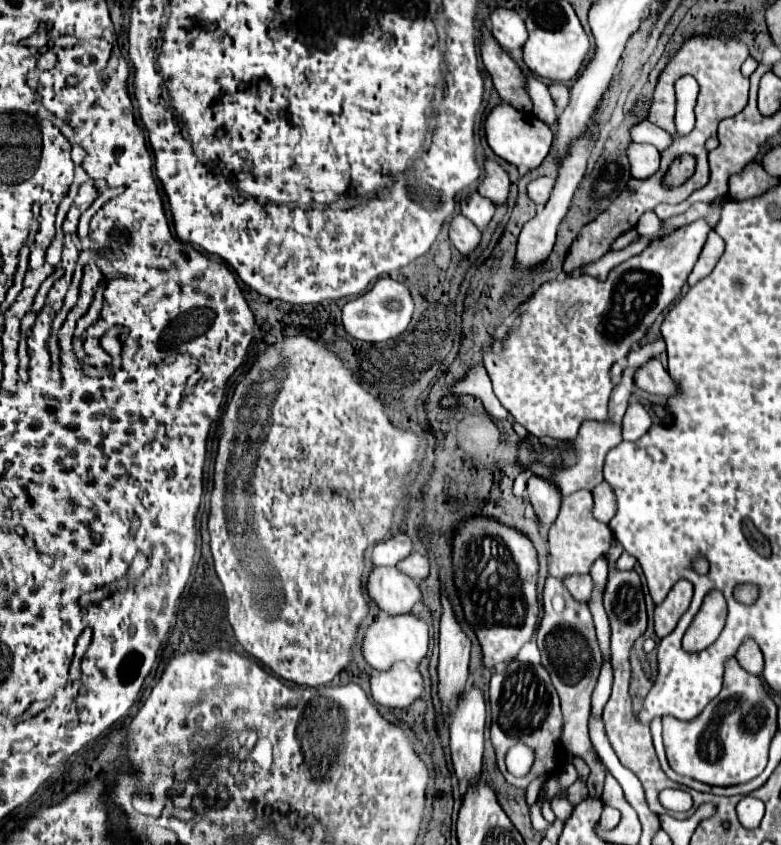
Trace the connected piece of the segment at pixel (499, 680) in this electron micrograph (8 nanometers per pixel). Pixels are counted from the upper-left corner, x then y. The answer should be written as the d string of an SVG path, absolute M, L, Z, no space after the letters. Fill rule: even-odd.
M511 661L501 673L493 673L491 683L489 683L489 695L491 695L491 715L493 715L493 725L490 726L490 740L495 747L497 753L497 763L499 763L499 771L503 773L503 777L519 787L519 789L527 789L529 783L537 777L543 779L541 785L541 813L545 817L545 821L553 823L553 811L551 811L551 803L547 799L543 799L545 793L545 785L549 781L549 777L561 769L563 759L565 759L565 751L563 751L563 741L561 741L561 733L563 733L563 715L561 715L561 703L559 703L559 695L551 683L551 677L547 675L547 671L543 671L541 665L529 665L529 663L519 663L519 661ZM517 741L529 745L535 751L535 765L529 771L527 777L513 777L507 767L505 767L505 755L509 751L509 747L513 747Z

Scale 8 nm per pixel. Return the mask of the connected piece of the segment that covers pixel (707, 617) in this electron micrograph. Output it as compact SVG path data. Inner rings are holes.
M711 591L703 599L703 605L701 605L699 613L695 615L693 623L689 625L685 637L682 639L683 649L687 653L707 649L721 635L721 631L725 627L725 619L727 619L725 597L717 591Z

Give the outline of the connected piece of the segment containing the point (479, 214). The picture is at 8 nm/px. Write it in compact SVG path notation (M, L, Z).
M477 191L463 197L461 199L461 213L479 229L485 231L493 213L495 213L495 205L491 201L487 201L485 197L481 197Z

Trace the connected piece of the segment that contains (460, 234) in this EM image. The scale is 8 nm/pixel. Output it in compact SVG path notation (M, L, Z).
M463 215L453 217L453 221L449 225L449 237L451 237L455 249L463 257L471 255L479 247L479 243L481 243L481 233L469 221L465 221Z

